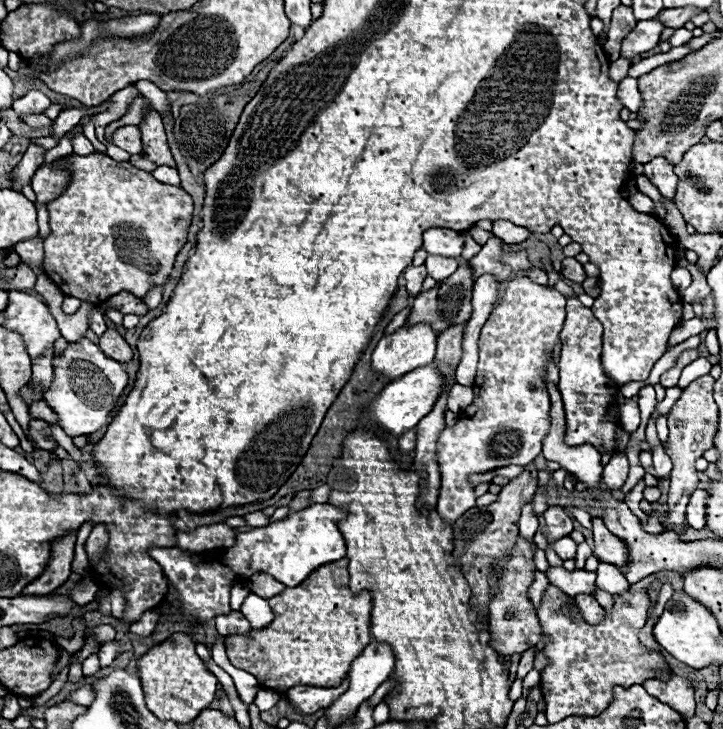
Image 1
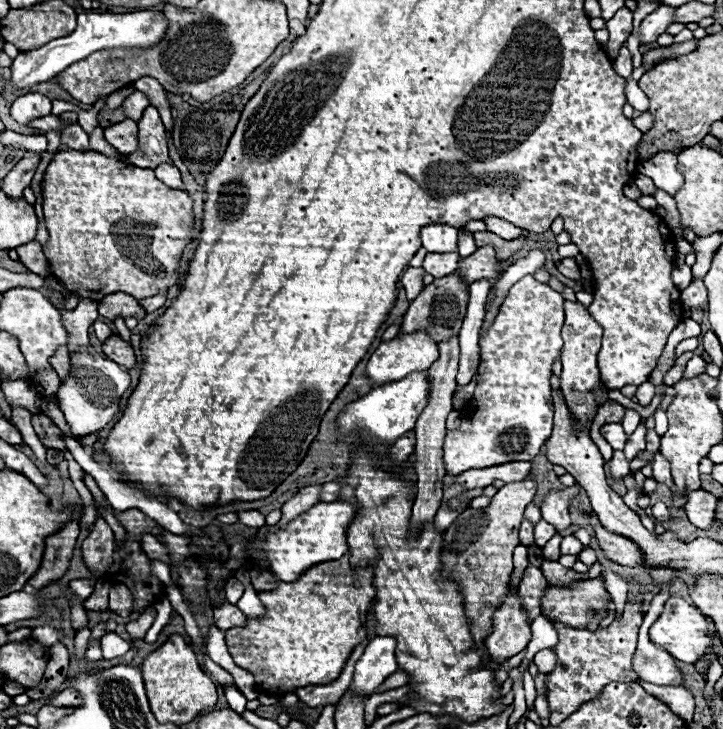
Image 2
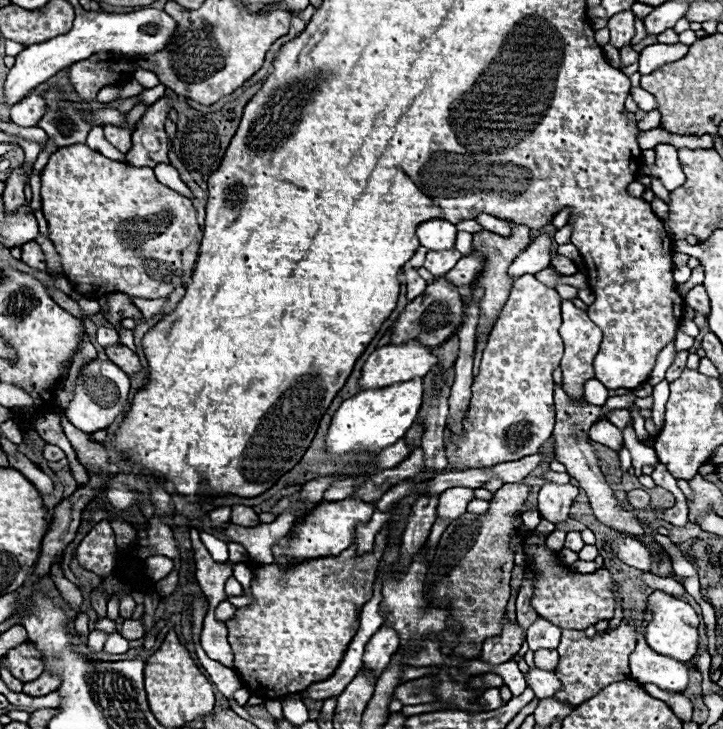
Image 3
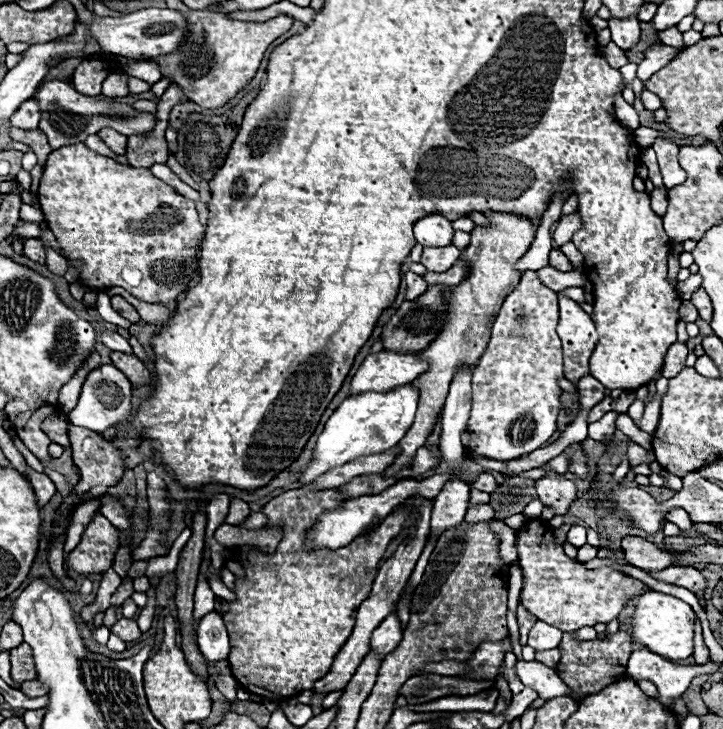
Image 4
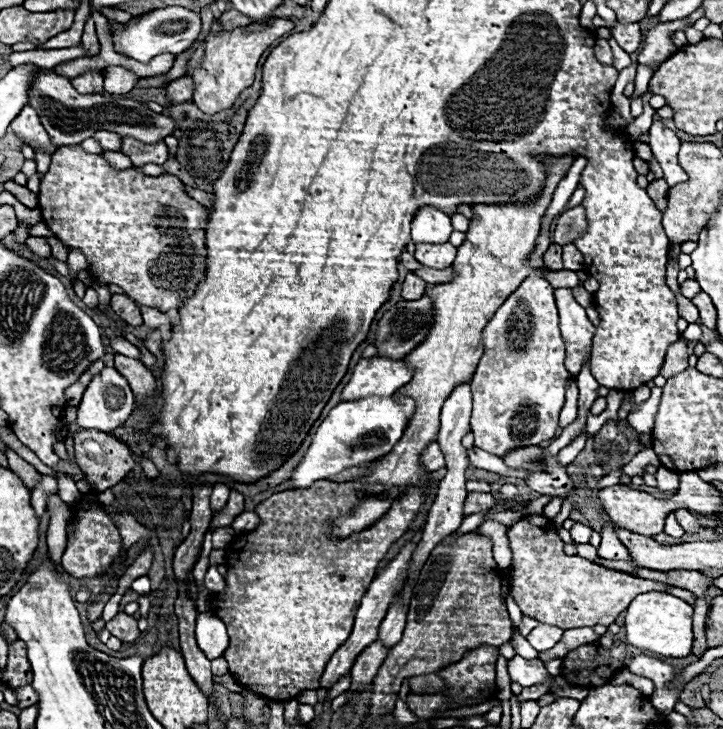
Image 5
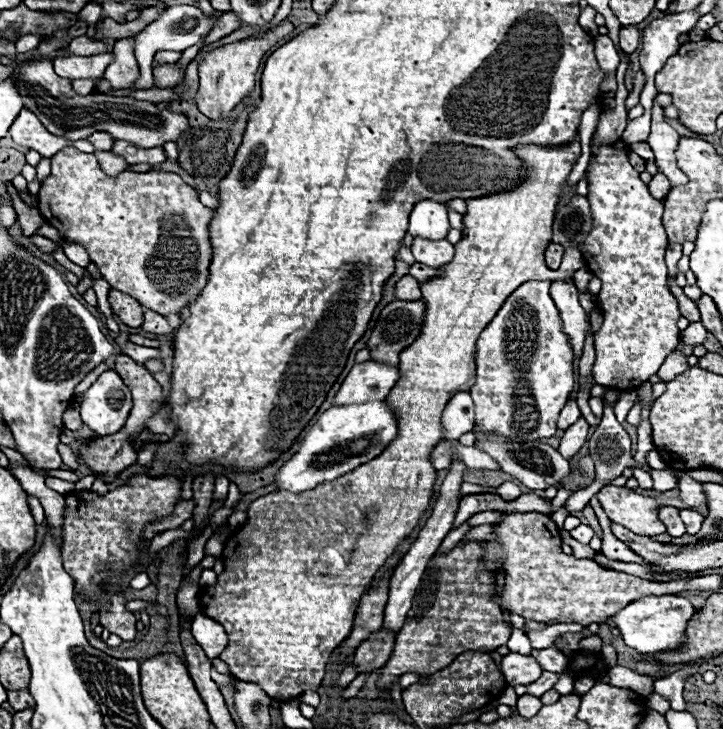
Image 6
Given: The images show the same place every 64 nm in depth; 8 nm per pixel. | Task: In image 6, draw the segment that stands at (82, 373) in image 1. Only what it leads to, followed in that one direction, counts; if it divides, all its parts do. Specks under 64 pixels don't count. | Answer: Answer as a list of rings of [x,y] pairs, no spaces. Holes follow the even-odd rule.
[[[106,370],[86,390],[86,398],[80,404],[80,416],[94,432],[108,436],[116,434],[124,426],[130,408],[130,390],[114,370]]]

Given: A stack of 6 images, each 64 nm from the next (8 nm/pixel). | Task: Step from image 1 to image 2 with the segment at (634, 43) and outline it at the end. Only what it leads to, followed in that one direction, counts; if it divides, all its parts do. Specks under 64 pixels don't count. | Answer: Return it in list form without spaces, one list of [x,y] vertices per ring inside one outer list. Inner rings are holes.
[[[660,4],[652,14],[648,14],[642,20],[642,26],[640,26],[640,34],[642,34],[640,36],[640,44],[654,42],[674,22],[674,16],[676,16],[676,8],[674,6]]]

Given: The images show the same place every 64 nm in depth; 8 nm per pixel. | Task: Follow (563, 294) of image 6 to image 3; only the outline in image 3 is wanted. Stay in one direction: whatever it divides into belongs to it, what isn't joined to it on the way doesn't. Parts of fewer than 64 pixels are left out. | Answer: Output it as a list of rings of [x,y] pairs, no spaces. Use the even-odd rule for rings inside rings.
[[[562,300],[562,326],[560,326],[560,336],[564,340],[564,356],[562,356],[562,374],[564,374],[564,384],[562,388],[568,392],[568,396],[582,400],[584,396],[584,382],[594,378],[594,370],[592,370],[592,360],[598,352],[600,340],[602,340],[602,330],[594,326],[594,322],[588,318],[588,314],[580,308],[576,308],[570,300]]]

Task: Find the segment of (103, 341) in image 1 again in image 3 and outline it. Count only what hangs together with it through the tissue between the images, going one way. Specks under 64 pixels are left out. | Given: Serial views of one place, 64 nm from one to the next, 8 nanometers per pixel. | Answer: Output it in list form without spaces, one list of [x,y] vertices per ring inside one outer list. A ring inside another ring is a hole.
[[[110,346],[110,348],[106,348],[106,354],[128,376],[134,376],[134,374],[138,374],[142,370],[142,364],[140,364],[138,356],[130,348],[126,348],[126,346]]]

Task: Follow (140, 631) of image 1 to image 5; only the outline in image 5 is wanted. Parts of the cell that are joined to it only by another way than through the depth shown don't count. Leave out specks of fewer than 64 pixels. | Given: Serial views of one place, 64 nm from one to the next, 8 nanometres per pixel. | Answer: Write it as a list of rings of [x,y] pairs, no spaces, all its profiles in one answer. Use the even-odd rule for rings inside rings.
[[[118,612],[112,620],[108,620],[106,630],[112,636],[118,636],[122,642],[134,642],[140,636],[140,630],[136,626],[134,616],[128,616],[126,612]],[[136,630],[138,630],[138,634],[136,634]]]

